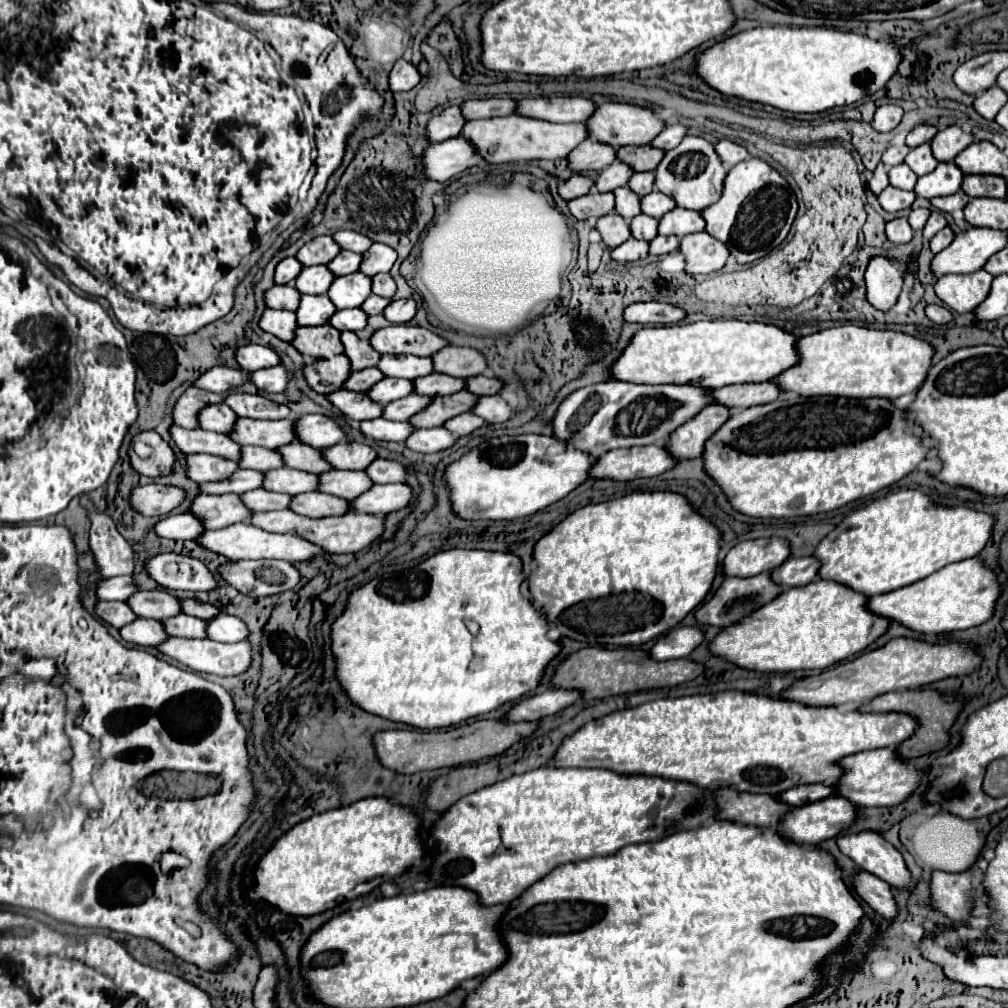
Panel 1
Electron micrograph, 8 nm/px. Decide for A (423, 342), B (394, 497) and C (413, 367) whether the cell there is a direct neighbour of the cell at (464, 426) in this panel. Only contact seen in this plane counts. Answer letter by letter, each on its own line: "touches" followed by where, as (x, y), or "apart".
A: apart
B: apart
C: apart

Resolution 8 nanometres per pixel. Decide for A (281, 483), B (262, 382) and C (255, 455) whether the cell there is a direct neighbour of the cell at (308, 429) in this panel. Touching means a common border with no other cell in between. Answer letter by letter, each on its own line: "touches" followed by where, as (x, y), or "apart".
A: apart
B: apart
C: apart

